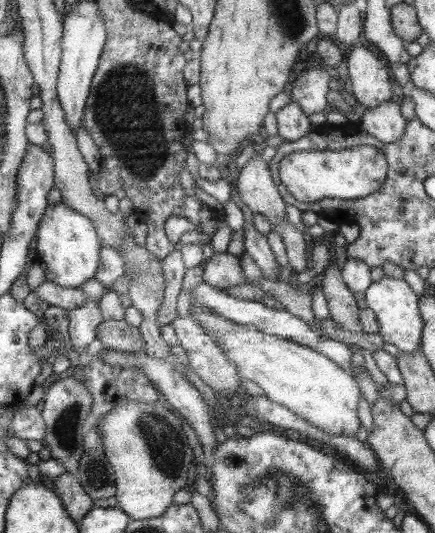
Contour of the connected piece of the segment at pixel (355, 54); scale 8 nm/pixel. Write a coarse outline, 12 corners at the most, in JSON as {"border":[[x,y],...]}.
{"border":[[357,41],[347,49],[353,96],[367,109],[392,101],[390,71]]}

